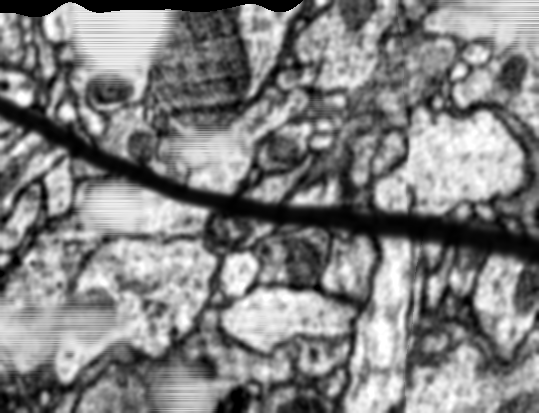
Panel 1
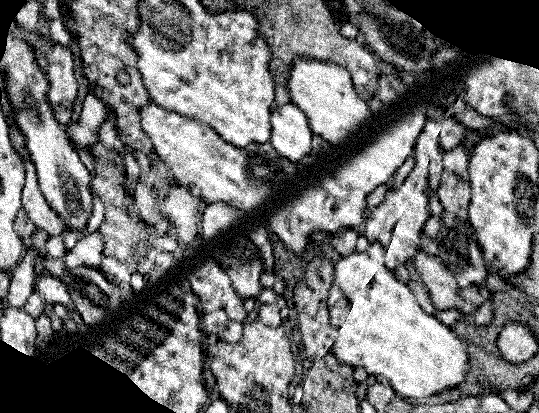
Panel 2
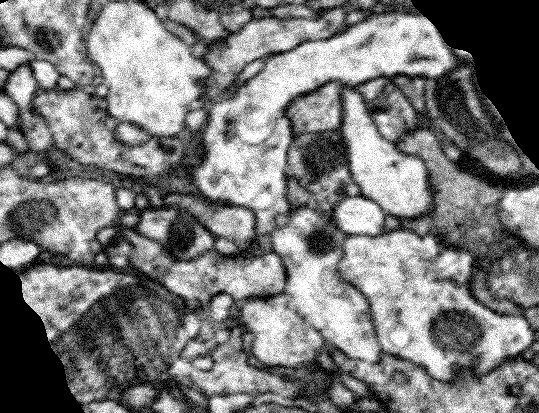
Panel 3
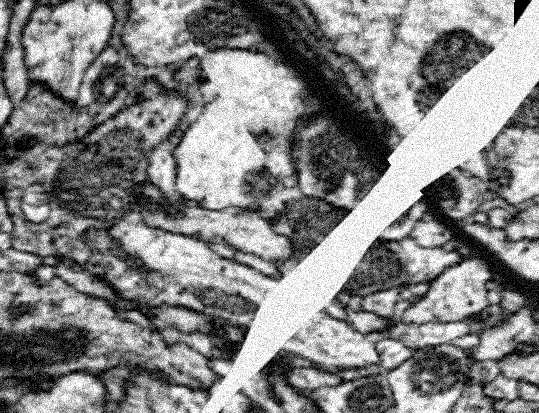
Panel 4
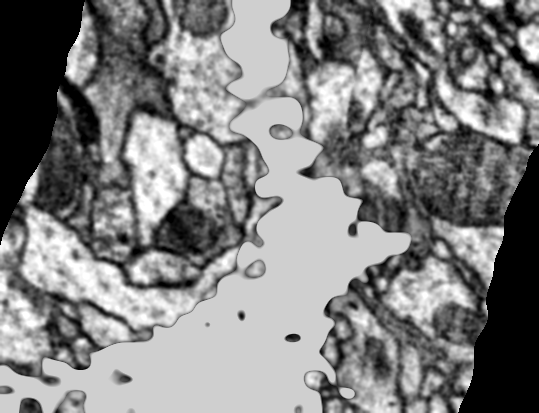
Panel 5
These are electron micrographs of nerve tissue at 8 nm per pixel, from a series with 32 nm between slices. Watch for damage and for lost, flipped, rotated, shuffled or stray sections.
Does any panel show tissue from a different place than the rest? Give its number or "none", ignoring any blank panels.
4

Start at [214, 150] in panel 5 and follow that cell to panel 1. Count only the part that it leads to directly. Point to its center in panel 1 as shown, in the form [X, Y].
[239, 269]

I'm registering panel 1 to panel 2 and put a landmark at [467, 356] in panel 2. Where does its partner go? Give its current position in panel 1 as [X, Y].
[514, 182]

